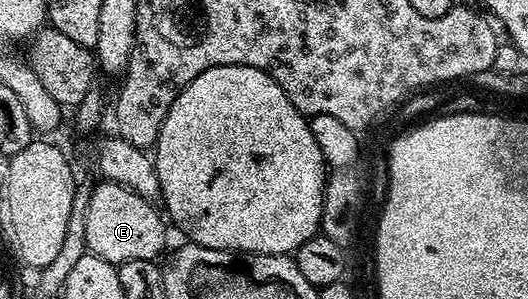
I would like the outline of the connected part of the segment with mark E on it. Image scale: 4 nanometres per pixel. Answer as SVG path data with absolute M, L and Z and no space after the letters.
M102 180L99 183L99 186L93 187L88 201L84 227L87 251L115 264L128 260L157 259L157 254L166 246L167 226L159 207L151 199L142 198L118 182Z

